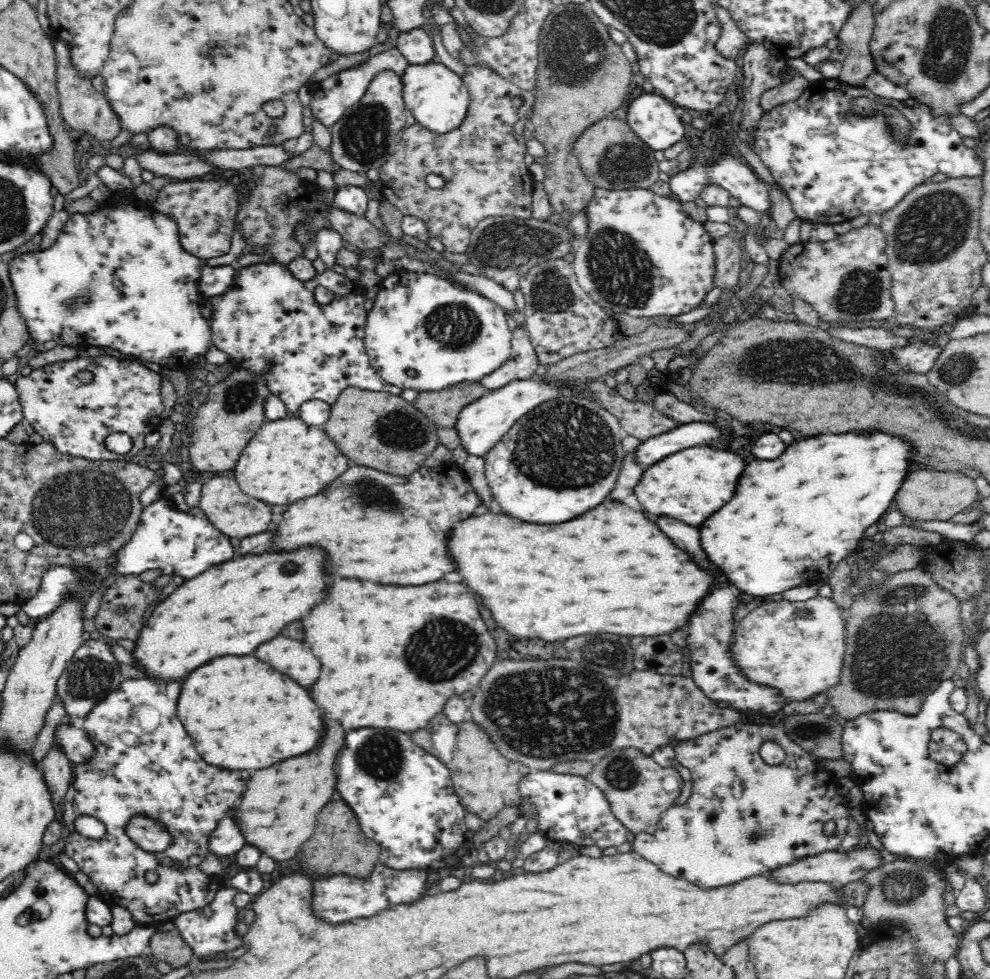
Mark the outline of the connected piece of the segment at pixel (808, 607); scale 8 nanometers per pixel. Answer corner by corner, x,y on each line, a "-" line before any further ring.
826,597
762,604
738,622
730,646
732,659
748,681
778,690
784,704
811,699
840,680
846,642
845,615

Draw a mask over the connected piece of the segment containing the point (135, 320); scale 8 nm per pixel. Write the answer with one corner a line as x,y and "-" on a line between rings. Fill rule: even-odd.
132,190
113,192
108,200
111,202
102,204
94,212
86,214
71,213
69,219
66,221
66,228
62,229
60,236
56,238
50,248
42,249
38,252
21,254
10,260
8,274
12,288
14,289
14,296
16,296
18,313
20,313
20,317
26,323
28,340
33,345
30,351
34,351
38,355
52,350
57,346
68,346
75,350
85,349
89,346
99,348
109,347
120,351
122,354
141,358
148,362
157,362
174,370
178,366
184,365
184,370
186,370
193,363
194,359
211,354
213,351
211,322
200,313
200,298
204,296
199,291
198,280
200,280
201,270
206,264
206,261
190,255
190,253
186,252
186,249
182,248
179,242
178,225
176,225
174,218
162,215
162,213
158,213
156,209
153,209
149,203
138,200
-
125,193
130,193
134,199
130,201
130,198

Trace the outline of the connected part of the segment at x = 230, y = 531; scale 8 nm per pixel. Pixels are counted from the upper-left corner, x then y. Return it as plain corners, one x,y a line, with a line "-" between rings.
218,475
212,480
208,480
202,485
199,504
199,508
214,523
214,526
229,537
243,539
260,532
266,532
270,528
272,508
264,502
258,502
258,500
242,494
242,489
238,488
236,480
221,478

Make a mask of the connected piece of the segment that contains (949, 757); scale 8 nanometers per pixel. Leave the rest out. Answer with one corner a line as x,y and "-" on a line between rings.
940,727
932,732
929,755
936,762
947,766
955,765
966,751
966,743
956,731

